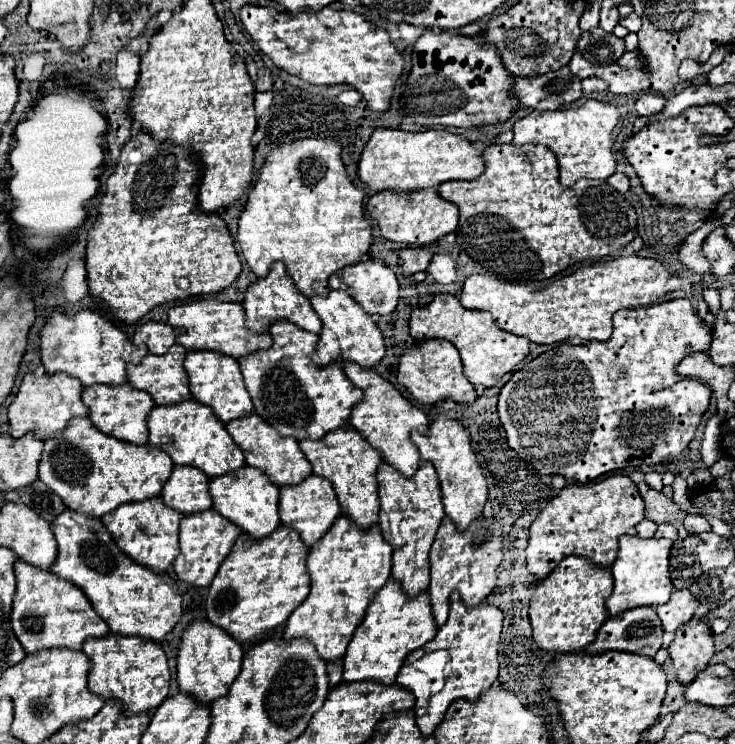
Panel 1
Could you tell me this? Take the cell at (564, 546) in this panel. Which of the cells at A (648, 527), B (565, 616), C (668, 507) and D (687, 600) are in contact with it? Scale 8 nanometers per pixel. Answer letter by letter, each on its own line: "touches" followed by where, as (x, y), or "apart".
A: touches (637, 524)
B: touches (576, 556)
C: touches (641, 499)
D: apart

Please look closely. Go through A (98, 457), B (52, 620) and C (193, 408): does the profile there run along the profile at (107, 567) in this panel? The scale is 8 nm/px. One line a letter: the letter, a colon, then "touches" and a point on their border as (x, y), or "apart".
A: touches (82, 513)
B: touches (85, 597)
C: apart

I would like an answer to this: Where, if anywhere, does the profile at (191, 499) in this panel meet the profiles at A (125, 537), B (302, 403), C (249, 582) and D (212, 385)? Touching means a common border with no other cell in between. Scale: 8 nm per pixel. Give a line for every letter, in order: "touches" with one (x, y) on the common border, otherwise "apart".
A: touches (170, 507)
B: apart
C: apart
D: apart

